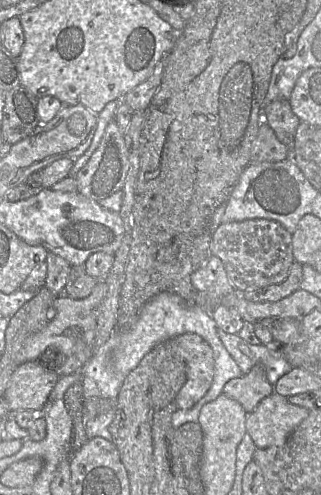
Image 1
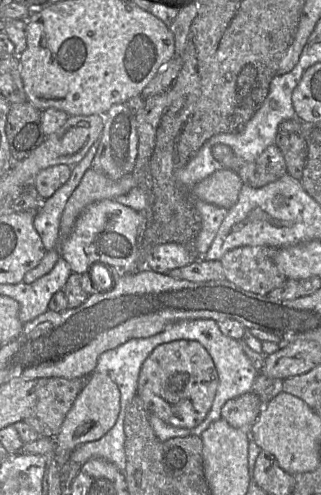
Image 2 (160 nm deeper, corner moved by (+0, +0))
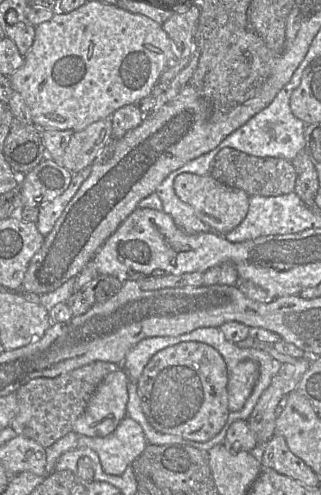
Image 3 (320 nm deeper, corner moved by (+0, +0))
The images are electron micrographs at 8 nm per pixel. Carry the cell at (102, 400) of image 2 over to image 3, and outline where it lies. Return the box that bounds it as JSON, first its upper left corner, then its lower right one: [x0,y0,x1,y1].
[72,369,129,437]

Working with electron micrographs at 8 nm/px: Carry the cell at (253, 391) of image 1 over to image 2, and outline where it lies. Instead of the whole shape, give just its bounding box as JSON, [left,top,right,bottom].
[221,391,263,433]

